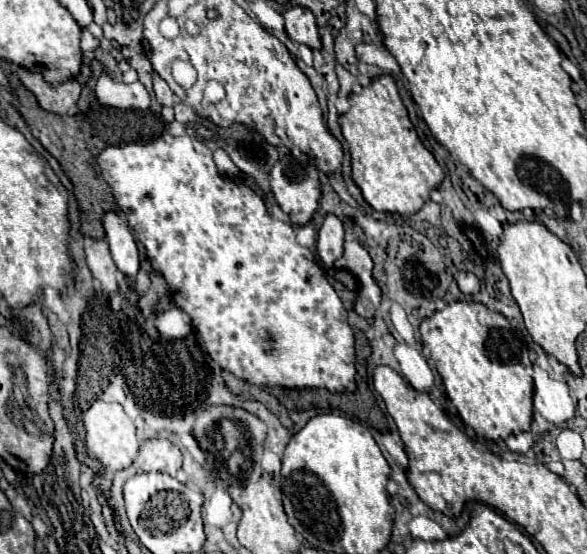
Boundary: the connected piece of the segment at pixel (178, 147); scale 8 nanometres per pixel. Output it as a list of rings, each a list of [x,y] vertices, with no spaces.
[[[165,133],[149,143],[107,147],[97,163],[137,241],[143,243],[149,261],[153,259],[153,269],[161,271],[173,301],[193,319],[203,349],[213,361],[253,385],[355,391],[353,331],[339,295],[315,263],[311,249],[297,243],[293,227],[273,219],[253,189],[219,175],[205,143],[191,135],[179,139]]]

